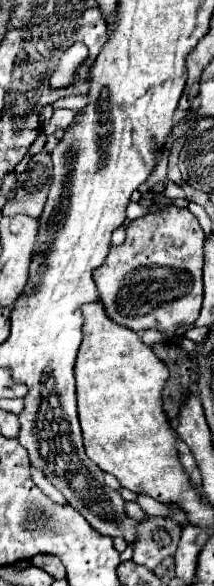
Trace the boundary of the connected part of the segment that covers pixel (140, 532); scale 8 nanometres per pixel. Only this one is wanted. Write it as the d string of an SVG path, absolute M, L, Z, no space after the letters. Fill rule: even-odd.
M145 517L137 525L137 541L133 547L133 561L139 565L145 565L147 569L155 569L165 557L171 557L177 549L181 535L181 525L171 517ZM155 529L167 529L171 533L171 545L165 549L155 549L155 543L151 543L151 531Z

